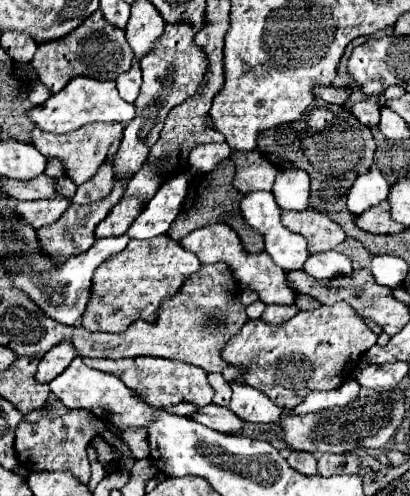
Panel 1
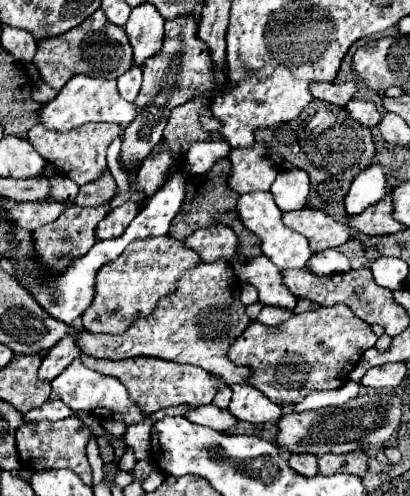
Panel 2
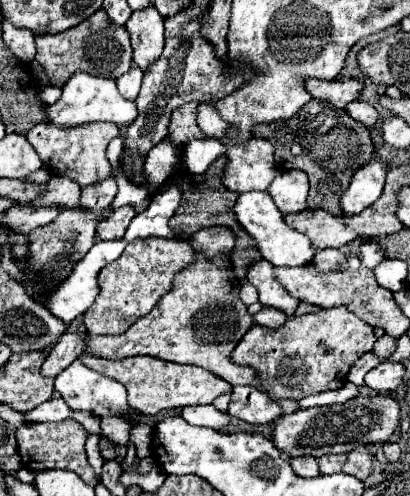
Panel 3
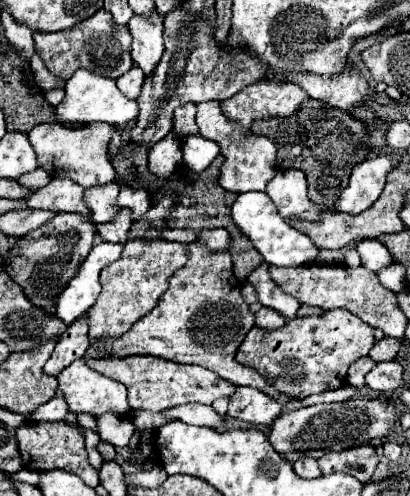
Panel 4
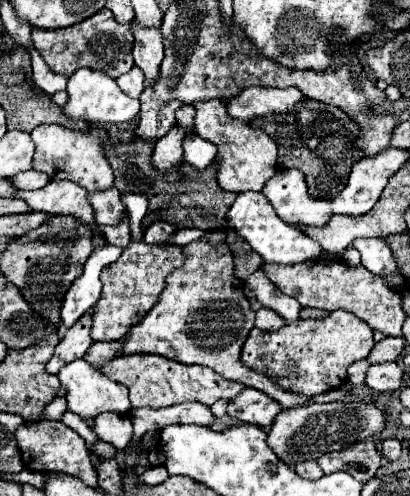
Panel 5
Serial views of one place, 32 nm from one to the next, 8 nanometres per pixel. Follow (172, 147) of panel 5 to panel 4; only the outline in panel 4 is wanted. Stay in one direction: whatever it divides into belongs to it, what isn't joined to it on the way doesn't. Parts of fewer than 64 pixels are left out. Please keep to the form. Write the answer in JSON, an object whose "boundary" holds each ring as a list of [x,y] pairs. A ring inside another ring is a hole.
{"boundary":[[[168,132],[150,150],[150,170],[154,176],[168,176],[174,172],[176,164],[182,164],[182,140],[176,132]]]}

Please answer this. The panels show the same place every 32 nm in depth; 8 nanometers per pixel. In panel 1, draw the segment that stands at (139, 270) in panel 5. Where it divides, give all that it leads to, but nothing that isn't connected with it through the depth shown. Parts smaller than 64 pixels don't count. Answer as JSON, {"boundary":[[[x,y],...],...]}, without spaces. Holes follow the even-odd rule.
{"boundary":[[[156,236],[150,240],[130,240],[128,246],[106,260],[94,274],[92,298],[82,316],[82,326],[90,332],[124,332],[138,318],[154,320],[156,310],[164,298],[174,296],[186,276],[200,268],[194,252],[186,252],[170,236]]]}

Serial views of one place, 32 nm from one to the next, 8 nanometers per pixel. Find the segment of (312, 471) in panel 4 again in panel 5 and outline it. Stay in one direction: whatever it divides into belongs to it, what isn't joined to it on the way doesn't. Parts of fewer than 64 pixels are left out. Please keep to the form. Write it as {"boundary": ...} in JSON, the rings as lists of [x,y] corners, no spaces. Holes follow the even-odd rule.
{"boundary":[[[314,460],[300,462],[300,464],[296,466],[296,472],[298,472],[302,478],[308,478],[308,480],[316,480],[316,478],[322,478],[322,476],[324,476],[324,472],[322,472],[320,466],[318,466],[318,462],[314,462]]]}

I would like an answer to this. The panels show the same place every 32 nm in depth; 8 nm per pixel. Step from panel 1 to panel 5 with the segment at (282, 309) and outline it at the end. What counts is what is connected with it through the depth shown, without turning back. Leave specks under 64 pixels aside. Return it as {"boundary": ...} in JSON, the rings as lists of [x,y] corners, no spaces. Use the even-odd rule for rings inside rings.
{"boundary":[[[260,308],[256,312],[256,328],[260,328],[260,330],[280,330],[282,326],[284,326],[284,320],[276,312],[270,312],[268,308]]]}

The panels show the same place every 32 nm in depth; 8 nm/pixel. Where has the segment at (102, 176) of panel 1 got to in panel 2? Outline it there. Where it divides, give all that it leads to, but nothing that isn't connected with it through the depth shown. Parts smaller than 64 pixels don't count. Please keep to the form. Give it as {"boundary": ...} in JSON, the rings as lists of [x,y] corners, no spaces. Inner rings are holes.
{"boundary":[[[104,172],[98,180],[80,186],[80,194],[76,198],[78,206],[102,206],[108,204],[116,194],[116,182],[110,172]]]}

